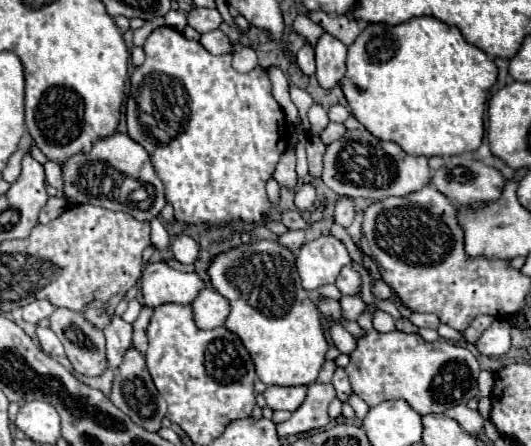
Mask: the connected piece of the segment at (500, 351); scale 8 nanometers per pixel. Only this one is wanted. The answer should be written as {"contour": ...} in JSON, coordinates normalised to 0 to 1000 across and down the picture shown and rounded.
{"contour":[[[932,715],[902,756],[902,765],[895,769],[898,787],[921,800],[936,800],[936,796],[951,796],[962,778],[962,760],[959,760],[959,724],[951,715]]]}

